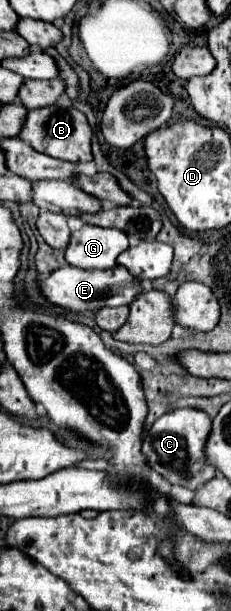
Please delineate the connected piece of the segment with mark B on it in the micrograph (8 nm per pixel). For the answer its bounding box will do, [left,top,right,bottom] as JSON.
[18,105,92,161]

